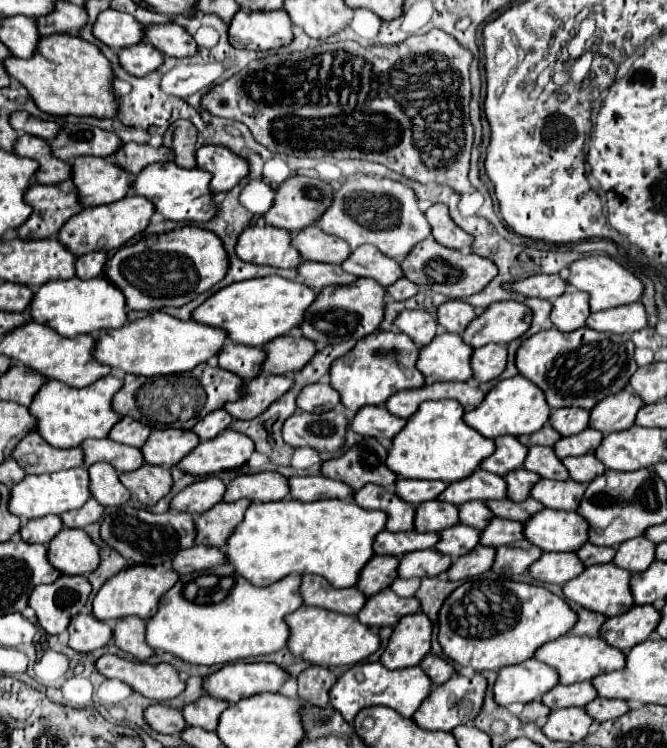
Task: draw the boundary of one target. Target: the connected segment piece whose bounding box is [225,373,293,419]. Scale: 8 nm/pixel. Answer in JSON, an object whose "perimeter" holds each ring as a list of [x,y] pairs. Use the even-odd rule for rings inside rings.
{"perimeter":[[[261,373],[259,377],[247,381],[245,391],[247,395],[239,401],[227,403],[225,411],[229,411],[235,419],[255,419],[259,417],[273,401],[285,395],[293,385],[291,375],[273,375]]]}

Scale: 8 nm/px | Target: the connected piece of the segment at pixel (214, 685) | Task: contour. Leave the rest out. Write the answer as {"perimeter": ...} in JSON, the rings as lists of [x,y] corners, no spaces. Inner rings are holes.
{"perimeter":[[[231,663],[209,675],[203,683],[209,695],[237,703],[243,697],[259,695],[265,691],[279,691],[281,685],[289,679],[289,673],[275,663]]]}

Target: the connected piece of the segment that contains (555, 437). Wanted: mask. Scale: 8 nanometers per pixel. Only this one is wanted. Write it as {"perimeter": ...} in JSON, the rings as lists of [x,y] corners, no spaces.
{"perimeter":[[[547,423],[541,431],[537,431],[535,435],[523,435],[519,437],[519,441],[523,445],[555,445],[561,439],[561,435]]]}

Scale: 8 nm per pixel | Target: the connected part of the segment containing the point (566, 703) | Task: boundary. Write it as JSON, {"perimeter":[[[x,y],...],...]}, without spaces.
{"perimeter":[[[591,681],[575,683],[575,685],[557,685],[549,693],[541,697],[541,701],[549,709],[563,709],[563,707],[585,707],[597,697],[597,691]]]}

